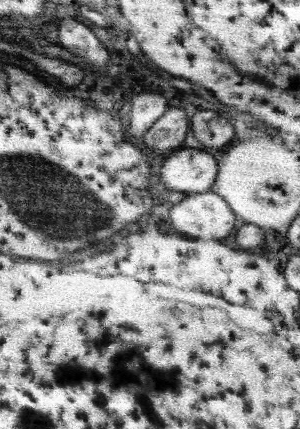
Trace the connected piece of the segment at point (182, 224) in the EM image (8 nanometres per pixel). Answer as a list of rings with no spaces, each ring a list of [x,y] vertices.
[[[196,193],[174,205],[171,211],[174,229],[200,239],[222,239],[232,236],[234,213],[214,193]]]

